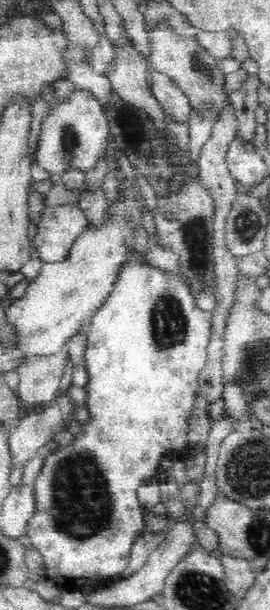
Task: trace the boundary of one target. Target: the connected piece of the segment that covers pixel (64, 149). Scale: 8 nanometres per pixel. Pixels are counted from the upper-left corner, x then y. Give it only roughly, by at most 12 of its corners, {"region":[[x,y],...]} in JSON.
{"region":[[75,87],[42,120],[36,164],[52,175],[92,170],[109,120]]}

